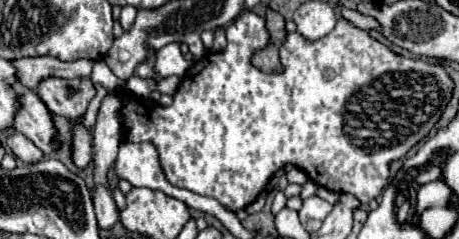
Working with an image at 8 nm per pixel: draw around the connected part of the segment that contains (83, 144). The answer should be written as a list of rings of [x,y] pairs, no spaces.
[[[81,120],[73,122],[75,136],[73,136],[73,162],[83,168],[93,160],[93,134],[81,124]]]

